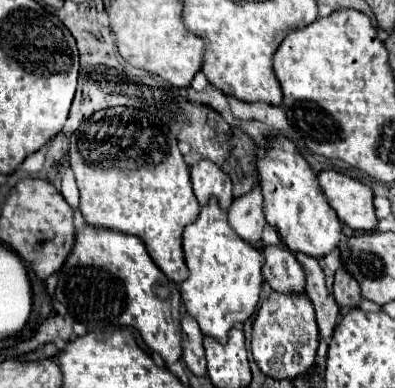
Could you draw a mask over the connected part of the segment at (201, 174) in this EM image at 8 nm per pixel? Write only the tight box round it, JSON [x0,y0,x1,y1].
[190,159,232,209]

